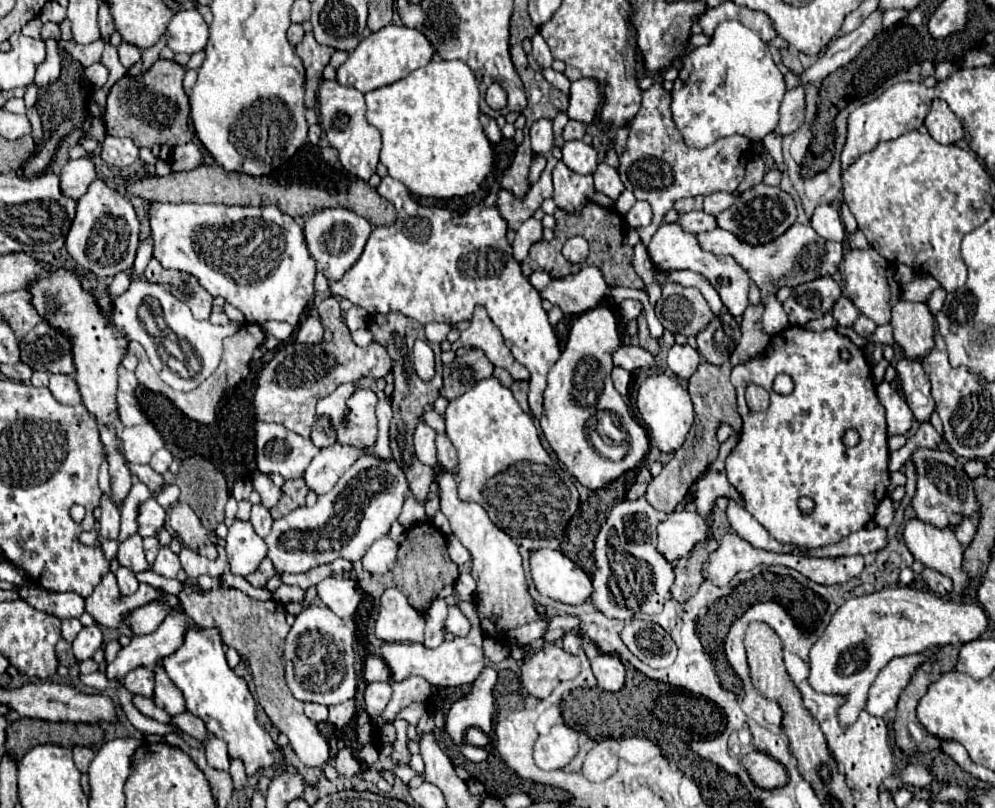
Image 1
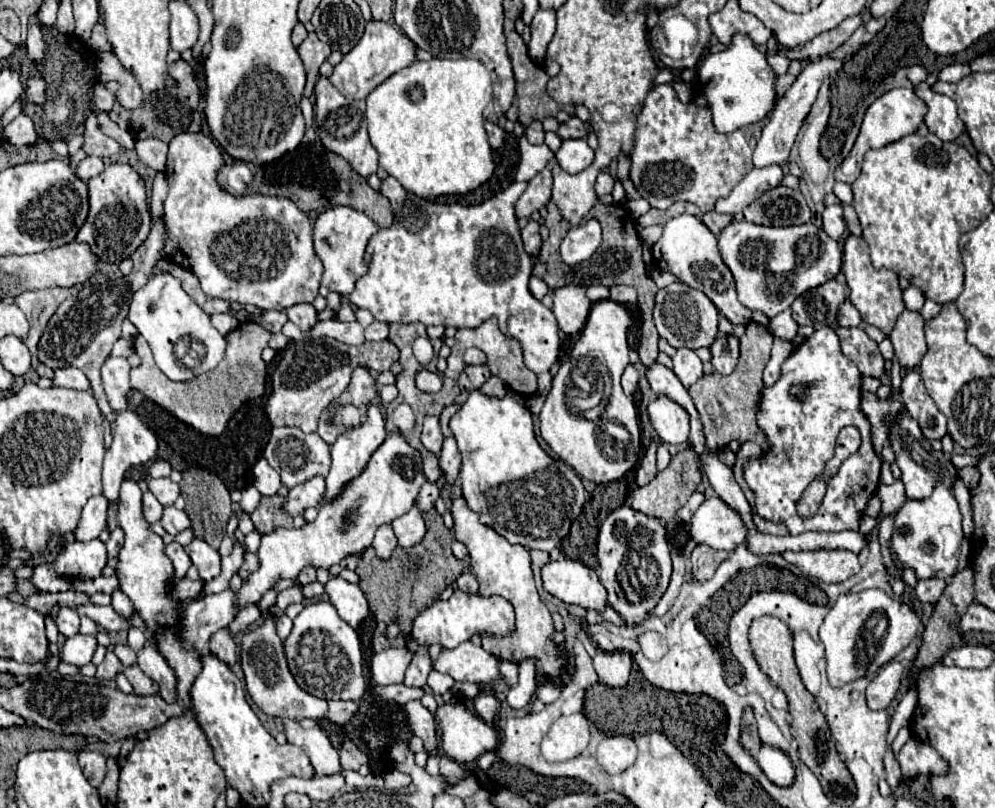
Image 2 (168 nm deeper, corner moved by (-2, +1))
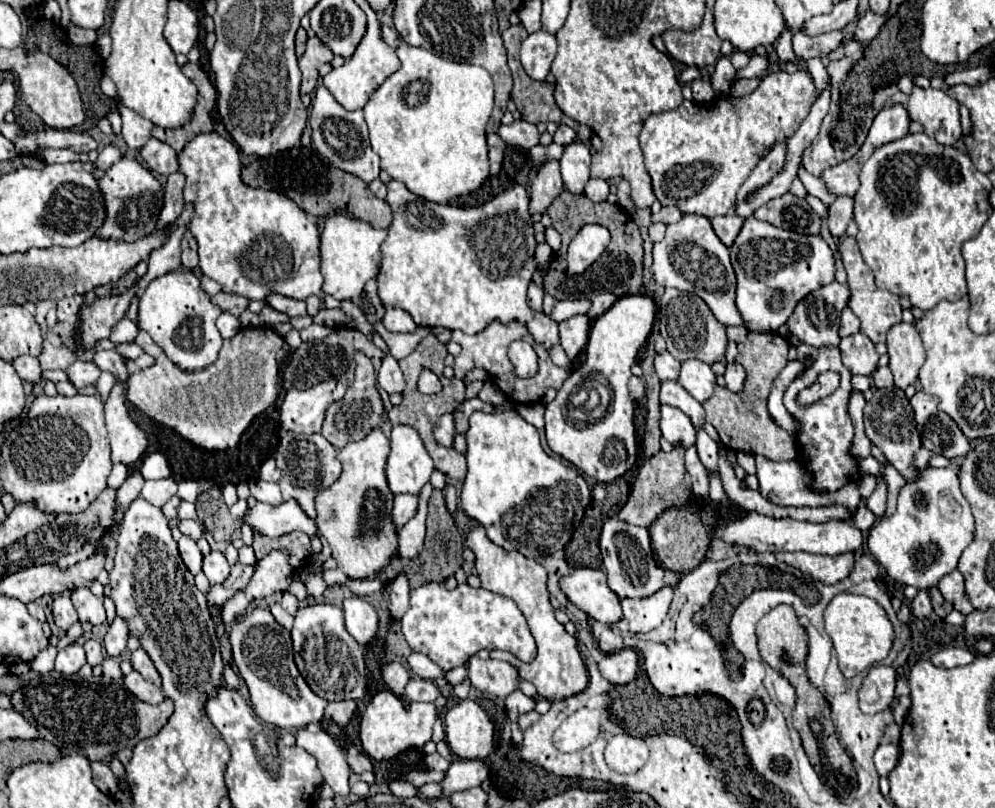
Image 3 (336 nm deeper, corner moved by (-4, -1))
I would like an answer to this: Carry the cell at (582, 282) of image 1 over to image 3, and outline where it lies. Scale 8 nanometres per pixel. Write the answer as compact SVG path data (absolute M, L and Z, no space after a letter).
M574 315L566 321L560 321L560 343L572 361L586 345L588 341L588 329L590 329L590 319L586 315Z

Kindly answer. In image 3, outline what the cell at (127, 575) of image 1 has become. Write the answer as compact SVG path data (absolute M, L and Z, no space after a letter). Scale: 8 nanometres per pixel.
M114 617L114 621L110 623L110 629L104 637L104 647L106 647L106 653L110 657L118 657L124 649L126 649L126 639L130 635L130 629L126 625L126 621L122 617Z

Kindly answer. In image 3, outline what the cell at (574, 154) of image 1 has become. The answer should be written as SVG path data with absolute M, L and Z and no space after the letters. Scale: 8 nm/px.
M572 141L564 147L564 155L560 159L562 179L570 193L582 195L584 185L588 183L590 173L590 149L584 141Z

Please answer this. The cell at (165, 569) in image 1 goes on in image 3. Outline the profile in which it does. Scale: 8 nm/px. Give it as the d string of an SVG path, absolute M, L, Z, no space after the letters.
M180 537L178 549L180 549L180 557L182 557L184 565L188 567L188 571L192 575L196 575L202 569L202 553L196 547L196 541L190 537Z

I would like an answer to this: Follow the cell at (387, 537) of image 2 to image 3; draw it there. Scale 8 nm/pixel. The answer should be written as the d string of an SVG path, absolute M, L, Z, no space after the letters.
M396 495L390 513L394 529L402 529L402 525L416 513L416 507L418 507L418 495Z

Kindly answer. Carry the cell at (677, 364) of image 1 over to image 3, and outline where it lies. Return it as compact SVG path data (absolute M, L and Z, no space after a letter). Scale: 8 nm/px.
M686 359L682 361L682 371L678 377L678 383L696 399L696 401L706 401L716 385L716 375L712 373L710 365L698 361L698 359Z

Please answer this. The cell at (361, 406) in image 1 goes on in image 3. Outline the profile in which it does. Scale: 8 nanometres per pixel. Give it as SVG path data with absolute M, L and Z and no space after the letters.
M374 427L364 439L348 443L338 451L342 473L328 489L316 495L316 525L332 549L332 557L352 579L374 577L388 559L398 553L398 535L390 527L390 503L394 495L388 489L384 467L390 453L390 441L382 429Z

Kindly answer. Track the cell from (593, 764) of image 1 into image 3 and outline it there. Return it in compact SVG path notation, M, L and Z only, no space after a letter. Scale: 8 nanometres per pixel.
M618 733L604 751L606 763L616 773L634 773L638 771L648 759L648 747L644 739Z

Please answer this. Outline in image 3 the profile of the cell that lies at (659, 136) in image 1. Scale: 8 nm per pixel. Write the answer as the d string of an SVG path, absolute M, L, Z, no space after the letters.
M780 71L776 75L764 77L758 89L746 97L730 101L718 99L706 105L696 101L682 101L676 109L650 115L640 131L640 145L656 199L662 205L680 205L682 213L704 215L708 219L716 215L728 215L736 203L738 189L756 167L760 155L766 155L766 151L778 139L788 139L794 135L794 131L806 119L814 99L814 83L806 71L796 71L792 75Z

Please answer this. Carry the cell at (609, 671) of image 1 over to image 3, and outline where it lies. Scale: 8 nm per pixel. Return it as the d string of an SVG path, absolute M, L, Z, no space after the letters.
M622 649L618 653L608 653L598 663L602 677L614 685L626 685L634 681L638 669L638 653L634 649Z

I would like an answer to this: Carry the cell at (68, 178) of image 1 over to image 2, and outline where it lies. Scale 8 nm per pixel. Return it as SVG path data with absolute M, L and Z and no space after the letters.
M86 157L84 161L80 161L76 165L76 175L82 179L82 181L90 181L92 177L96 177L98 173L102 173L104 169L104 162L100 157Z

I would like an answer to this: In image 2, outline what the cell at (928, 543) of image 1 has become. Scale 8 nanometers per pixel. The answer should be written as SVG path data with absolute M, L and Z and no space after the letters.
M934 485L934 491L926 499L908 499L894 517L892 545L902 569L914 569L918 579L948 579L956 573L960 545L964 541L962 513L954 493L946 485Z

